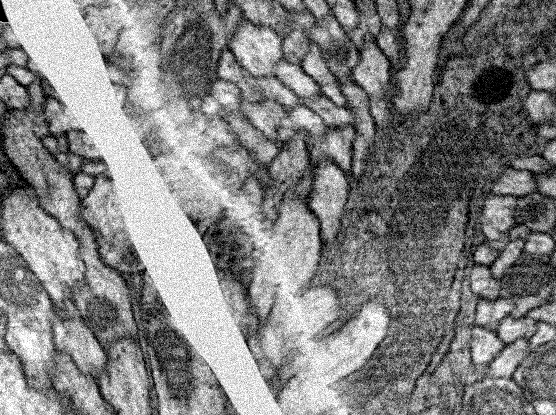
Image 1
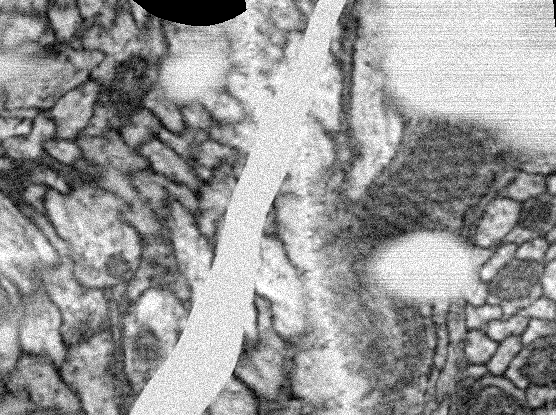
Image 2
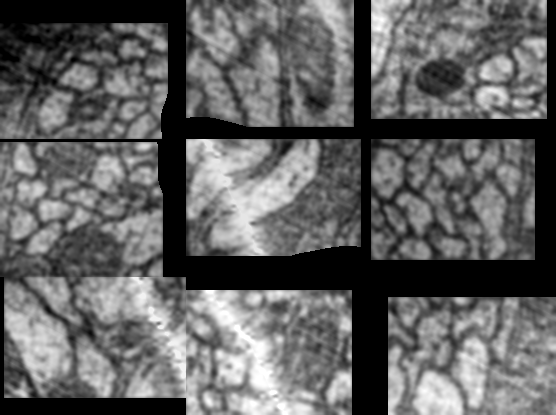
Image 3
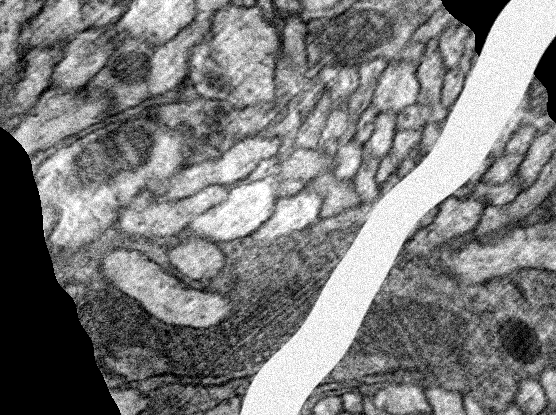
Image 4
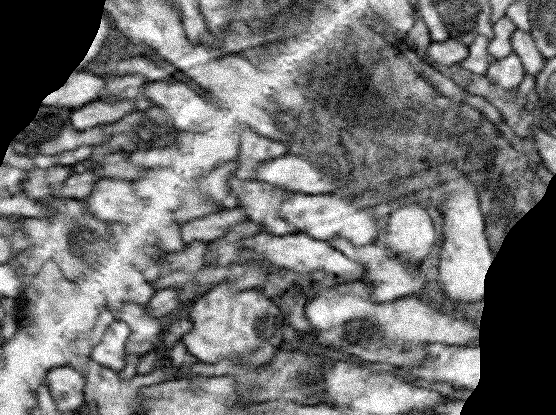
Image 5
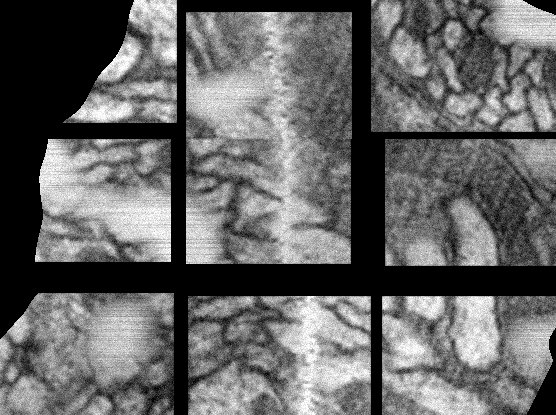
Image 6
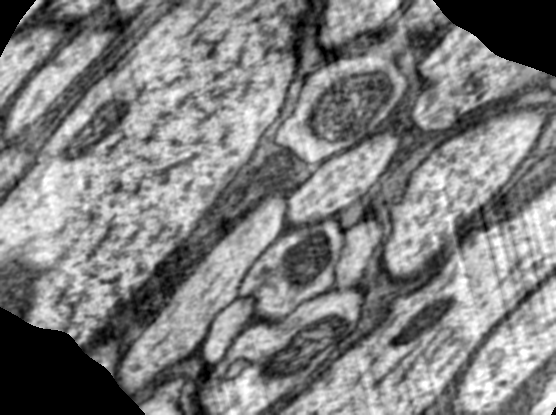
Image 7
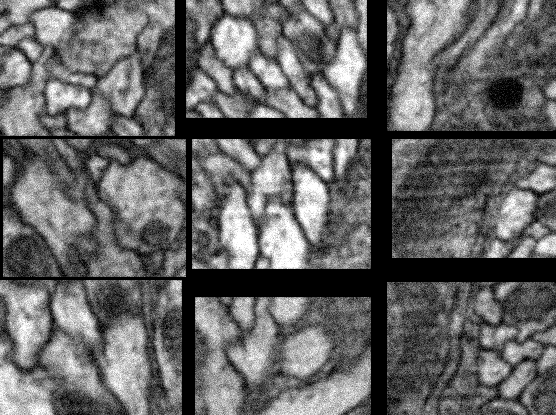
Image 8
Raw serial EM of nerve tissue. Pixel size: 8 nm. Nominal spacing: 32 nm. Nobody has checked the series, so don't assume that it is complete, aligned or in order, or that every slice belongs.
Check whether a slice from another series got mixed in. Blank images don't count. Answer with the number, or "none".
7

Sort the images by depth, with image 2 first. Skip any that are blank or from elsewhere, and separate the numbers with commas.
2, 5, 8, 6, 1, 4, 3

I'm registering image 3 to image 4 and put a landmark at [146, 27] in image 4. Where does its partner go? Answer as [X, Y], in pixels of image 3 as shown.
[51, 367]

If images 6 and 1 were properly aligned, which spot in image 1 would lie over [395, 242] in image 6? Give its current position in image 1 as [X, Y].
[318, 275]

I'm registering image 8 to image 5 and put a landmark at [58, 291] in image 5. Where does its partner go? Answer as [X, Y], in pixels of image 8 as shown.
[121, 35]

